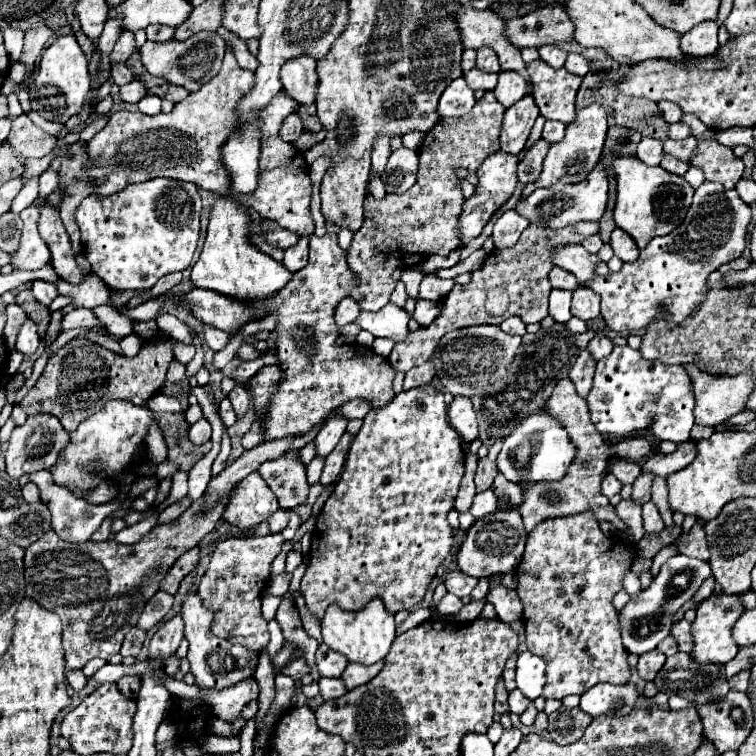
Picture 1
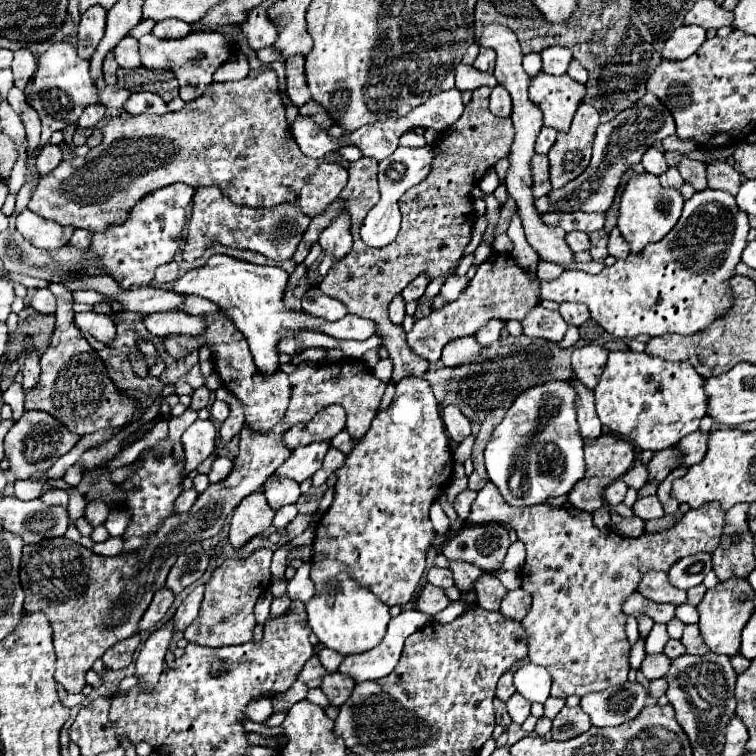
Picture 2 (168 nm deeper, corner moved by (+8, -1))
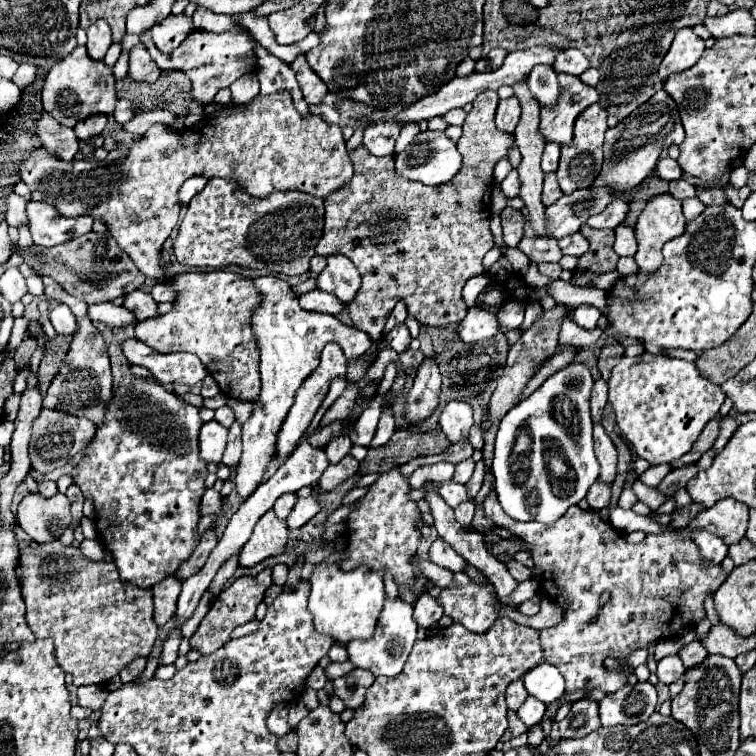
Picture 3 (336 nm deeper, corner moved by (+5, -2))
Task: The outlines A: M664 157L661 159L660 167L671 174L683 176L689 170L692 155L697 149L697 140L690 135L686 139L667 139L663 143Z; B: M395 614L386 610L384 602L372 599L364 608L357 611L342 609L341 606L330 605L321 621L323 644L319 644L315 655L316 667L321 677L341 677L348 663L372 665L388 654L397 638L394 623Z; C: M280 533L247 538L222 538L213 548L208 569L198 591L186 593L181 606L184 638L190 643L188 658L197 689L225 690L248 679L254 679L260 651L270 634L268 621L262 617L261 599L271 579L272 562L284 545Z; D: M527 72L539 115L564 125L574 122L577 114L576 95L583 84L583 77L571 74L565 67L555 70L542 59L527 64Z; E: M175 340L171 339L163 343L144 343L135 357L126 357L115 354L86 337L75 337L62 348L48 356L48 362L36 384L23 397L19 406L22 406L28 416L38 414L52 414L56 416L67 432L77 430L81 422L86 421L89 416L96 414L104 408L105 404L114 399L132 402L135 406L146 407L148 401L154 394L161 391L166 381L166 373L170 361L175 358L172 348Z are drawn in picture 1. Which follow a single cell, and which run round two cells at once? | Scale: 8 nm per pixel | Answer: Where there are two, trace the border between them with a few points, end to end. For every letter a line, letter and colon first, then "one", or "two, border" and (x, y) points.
A: two, border (665, 153), (671, 153), (689, 164)
B: two, border (323, 644), (325, 643), (341, 653), (349, 662)
C: two, border (197, 592), (200, 601), (212, 613), (210, 629), (218, 637), (240, 643), (258, 653)
D: one
E: one

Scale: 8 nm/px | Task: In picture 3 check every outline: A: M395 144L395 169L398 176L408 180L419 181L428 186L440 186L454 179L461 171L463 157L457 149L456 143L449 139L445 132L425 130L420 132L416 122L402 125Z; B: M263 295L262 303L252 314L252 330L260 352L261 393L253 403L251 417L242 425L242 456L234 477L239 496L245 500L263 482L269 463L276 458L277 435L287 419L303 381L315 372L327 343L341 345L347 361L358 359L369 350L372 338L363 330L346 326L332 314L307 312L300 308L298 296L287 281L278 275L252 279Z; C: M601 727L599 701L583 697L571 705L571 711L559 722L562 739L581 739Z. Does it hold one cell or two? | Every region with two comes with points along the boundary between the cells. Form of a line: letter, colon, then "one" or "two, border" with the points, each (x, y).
A: two, border (419, 131), (404, 150), (394, 154)
B: one
C: one

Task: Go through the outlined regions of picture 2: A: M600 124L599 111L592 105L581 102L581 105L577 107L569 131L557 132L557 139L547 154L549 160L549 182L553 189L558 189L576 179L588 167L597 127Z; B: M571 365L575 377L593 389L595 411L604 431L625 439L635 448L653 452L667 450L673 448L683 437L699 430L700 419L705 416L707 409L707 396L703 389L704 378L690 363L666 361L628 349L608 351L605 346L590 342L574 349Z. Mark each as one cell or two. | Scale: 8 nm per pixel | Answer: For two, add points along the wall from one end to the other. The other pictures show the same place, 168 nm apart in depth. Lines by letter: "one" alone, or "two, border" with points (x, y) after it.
A: one
B: two, border (609, 351), (601, 370), (593, 389)

